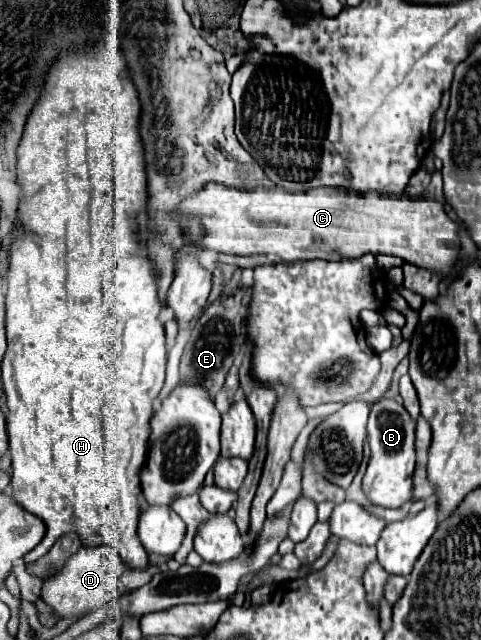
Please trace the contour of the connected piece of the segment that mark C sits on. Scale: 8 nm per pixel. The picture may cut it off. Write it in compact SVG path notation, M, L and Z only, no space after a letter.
M208 184L198 194L192 194L180 204L182 220L192 214L200 214L204 226L204 238L200 240L204 248L226 252L226 254L266 254L274 260L294 262L294 260L342 260L356 258L372 252L400 256L404 262L414 266L430 268L440 274L448 274L454 266L460 250L458 226L446 216L444 208L436 200L410 198L404 196L384 196L382 192L346 192L346 188L316 188L300 194L286 192L282 188L256 188L256 190L236 190L222 184Z

